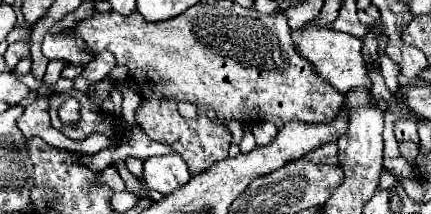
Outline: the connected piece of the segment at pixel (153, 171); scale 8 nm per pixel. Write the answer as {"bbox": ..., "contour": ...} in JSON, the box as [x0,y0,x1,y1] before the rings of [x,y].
{"bbox":[142,155,188,195],"contour":[[[154,155],[144,159],[142,179],[162,195],[170,195],[188,183],[188,167],[180,155]]]}

